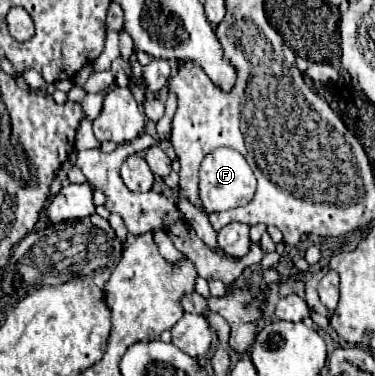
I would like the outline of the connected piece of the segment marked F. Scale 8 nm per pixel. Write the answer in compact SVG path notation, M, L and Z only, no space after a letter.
M225 146L217 148L209 152L201 162L201 170L199 170L201 212L209 216L213 212L223 212L223 210L231 210L237 206L245 206L253 198L255 186L257 186L255 174L251 166L247 164L247 160L241 156L241 152L233 148L225 148Z

